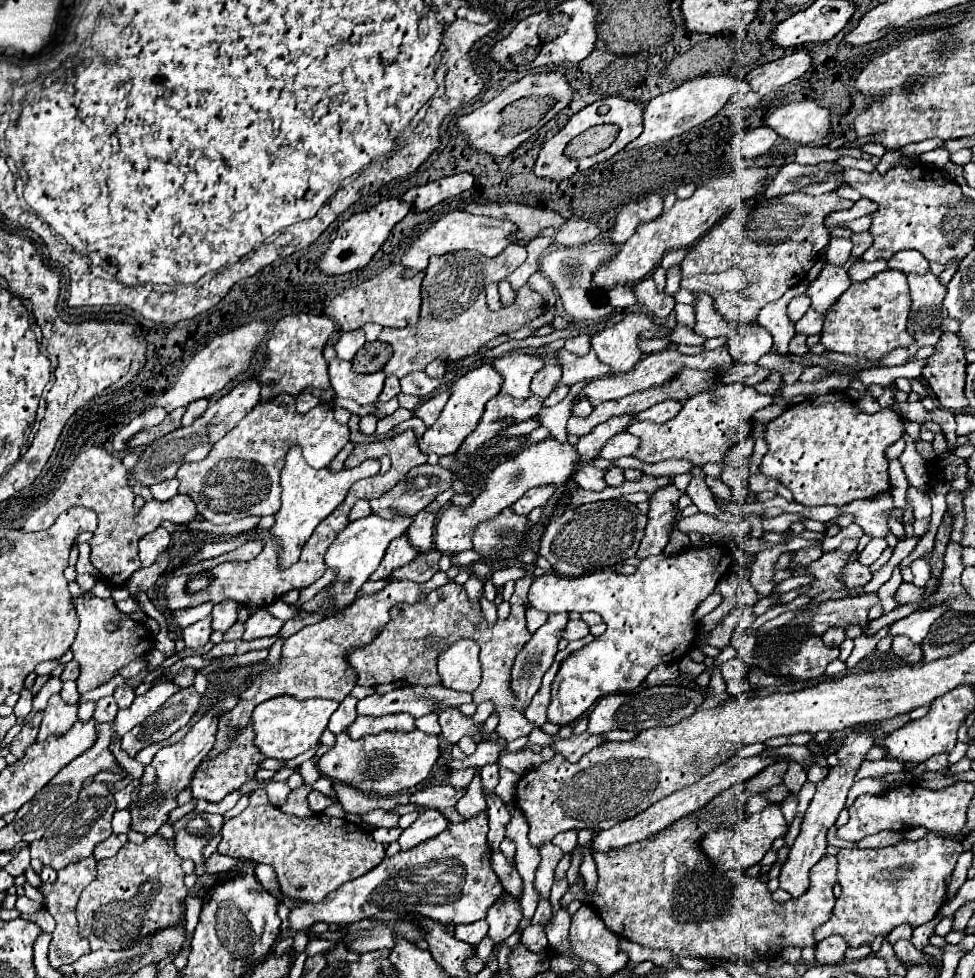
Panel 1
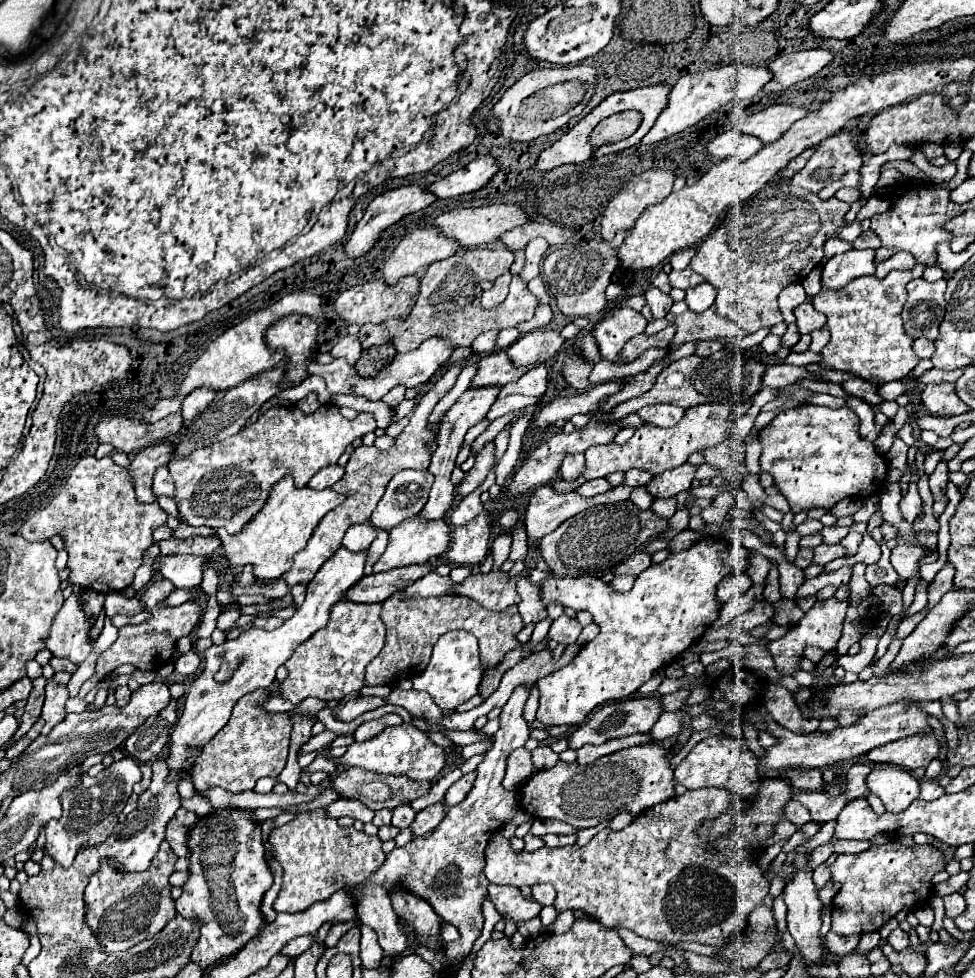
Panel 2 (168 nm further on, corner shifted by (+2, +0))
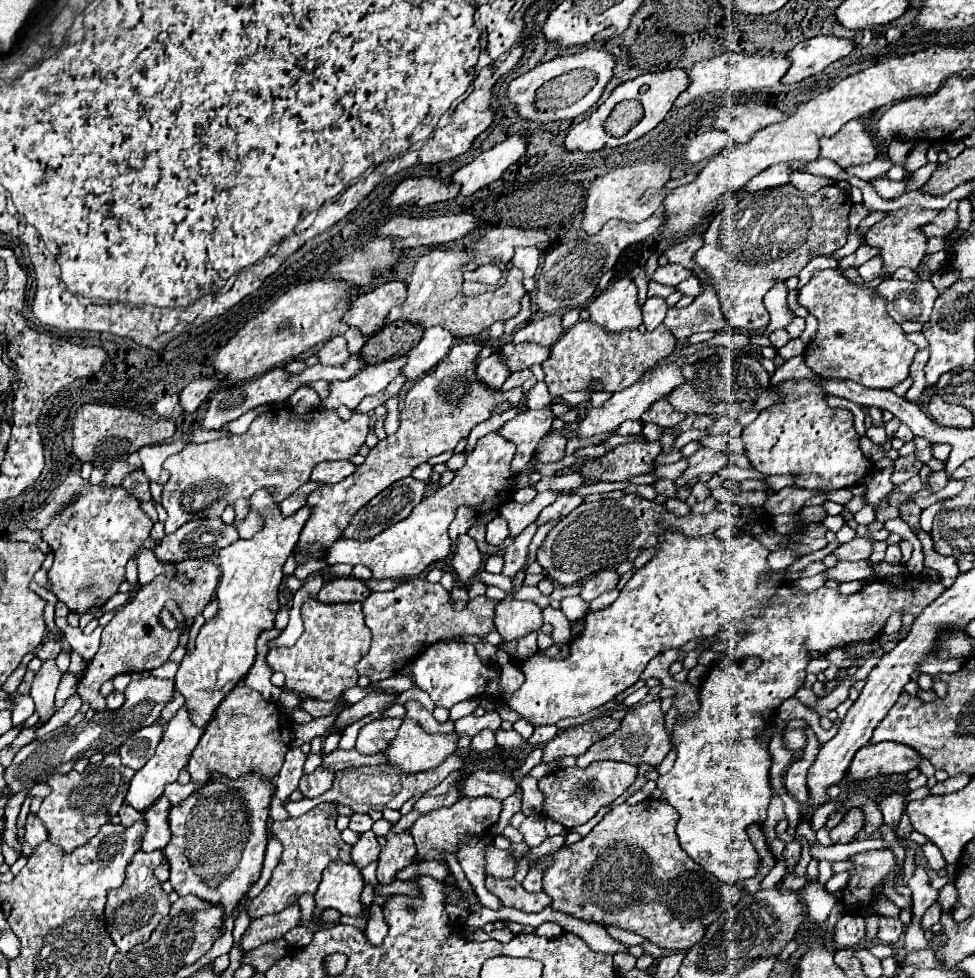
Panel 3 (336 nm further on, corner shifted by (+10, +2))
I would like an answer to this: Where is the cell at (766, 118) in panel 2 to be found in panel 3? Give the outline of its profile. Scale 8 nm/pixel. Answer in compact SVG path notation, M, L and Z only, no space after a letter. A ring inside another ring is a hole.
M728 104L718 110L716 120L714 120L714 128L726 130L734 142L746 144L754 132L758 132L770 124L782 122L784 118L786 118L786 114L774 106Z

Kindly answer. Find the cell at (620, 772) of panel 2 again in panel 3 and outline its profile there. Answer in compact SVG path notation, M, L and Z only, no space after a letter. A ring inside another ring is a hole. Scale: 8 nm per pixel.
M602 760L592 762L588 768L560 768L540 778L538 786L544 794L544 808L542 816L552 818L564 826L580 826L586 824L590 818L598 814L600 808L614 802L620 794L628 790L628 786L636 780L638 766L628 762L614 762L614 760Z

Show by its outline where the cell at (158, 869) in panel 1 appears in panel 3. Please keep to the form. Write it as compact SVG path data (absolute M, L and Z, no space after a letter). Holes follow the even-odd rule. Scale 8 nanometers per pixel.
M160 850L156 852L138 852L128 870L126 870L126 880L120 888L108 890L106 896L106 908L104 908L104 920L106 920L106 930L110 938L116 942L120 952L132 950L136 944L146 942L152 934L152 930L158 926L158 922L168 914L170 910L170 900L168 894L162 890L158 878L154 876L154 868L164 862L164 854Z

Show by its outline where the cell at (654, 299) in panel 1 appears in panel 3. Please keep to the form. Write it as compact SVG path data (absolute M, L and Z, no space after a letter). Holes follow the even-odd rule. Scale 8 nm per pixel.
M648 298L642 306L642 316L644 316L644 326L646 330L654 330L656 326L662 324L664 316L668 312L668 304L664 298Z

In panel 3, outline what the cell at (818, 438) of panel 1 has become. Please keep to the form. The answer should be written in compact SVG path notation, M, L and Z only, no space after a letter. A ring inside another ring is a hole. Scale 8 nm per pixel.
M787 380L774 389L787 389L787 395L782 396L782 402L762 410L742 432L752 468L772 468L758 470L764 476L794 474L794 486L808 490L852 488L868 476L872 462L860 450L850 410L830 408L814 380Z

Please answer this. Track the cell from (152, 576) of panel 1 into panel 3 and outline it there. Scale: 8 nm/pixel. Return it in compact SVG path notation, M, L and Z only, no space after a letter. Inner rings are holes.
M204 518L196 522L186 522L174 534L162 538L154 548L160 560L188 560L188 558L208 558L220 548L228 546L238 538L234 524L224 524L220 518Z

